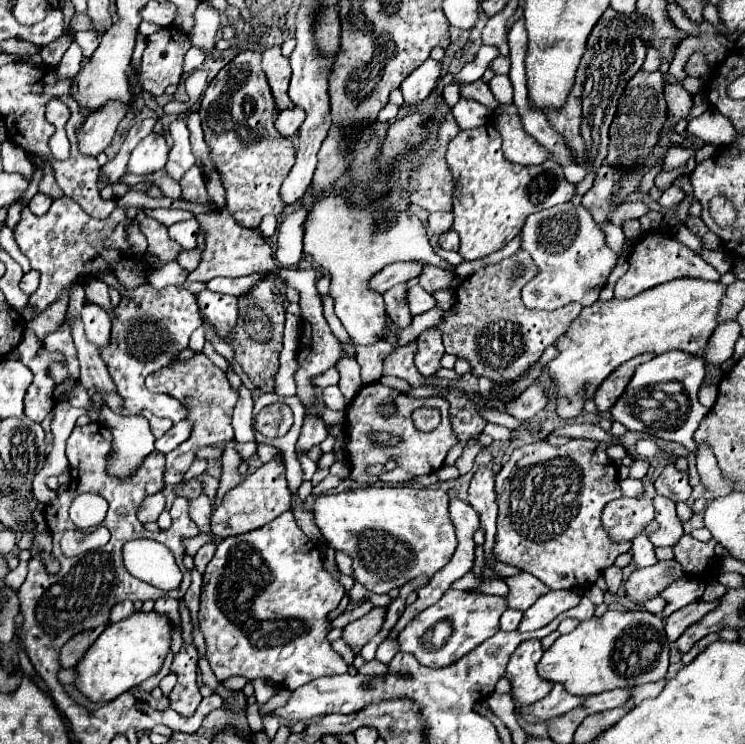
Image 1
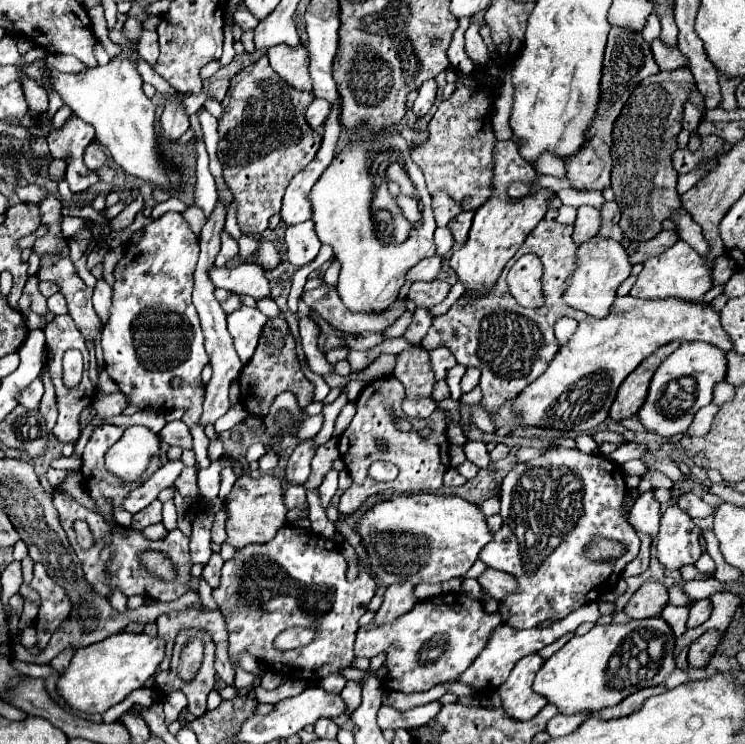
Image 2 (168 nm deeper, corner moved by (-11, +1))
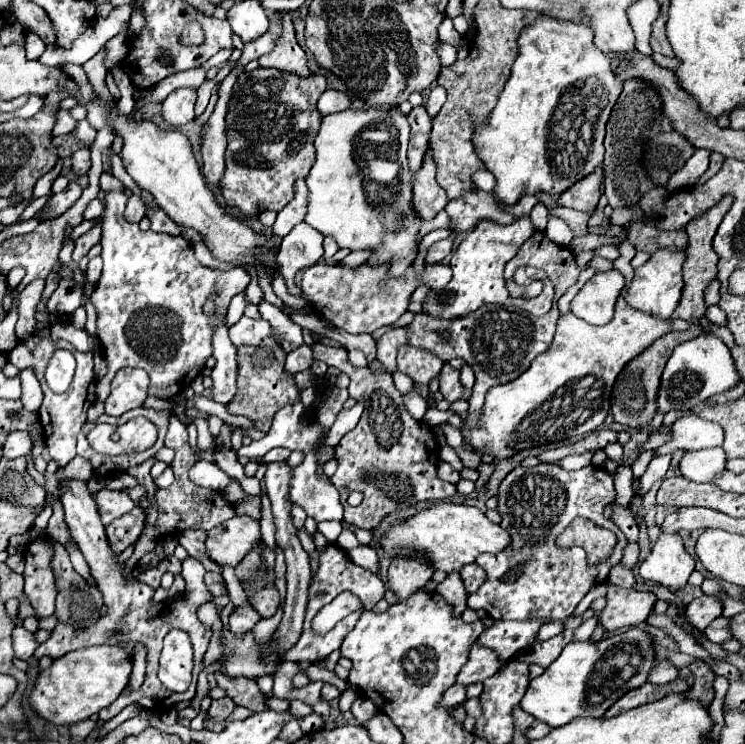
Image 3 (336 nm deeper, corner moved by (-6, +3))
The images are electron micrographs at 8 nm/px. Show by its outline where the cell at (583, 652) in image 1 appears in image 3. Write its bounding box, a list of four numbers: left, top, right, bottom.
[520,627,654,727]

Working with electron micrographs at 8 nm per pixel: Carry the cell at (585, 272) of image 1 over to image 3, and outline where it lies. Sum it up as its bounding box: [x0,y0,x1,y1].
[572,271,624,325]

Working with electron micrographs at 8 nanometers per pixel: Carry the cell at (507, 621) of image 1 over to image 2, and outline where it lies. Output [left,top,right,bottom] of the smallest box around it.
[479,445,639,629]

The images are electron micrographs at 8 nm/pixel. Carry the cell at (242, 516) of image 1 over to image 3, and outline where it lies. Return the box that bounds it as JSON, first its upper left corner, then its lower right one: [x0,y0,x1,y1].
[206,515,260,567]

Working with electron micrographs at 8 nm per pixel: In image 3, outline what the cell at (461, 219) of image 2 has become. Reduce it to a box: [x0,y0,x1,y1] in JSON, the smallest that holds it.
[444,189,518,233]

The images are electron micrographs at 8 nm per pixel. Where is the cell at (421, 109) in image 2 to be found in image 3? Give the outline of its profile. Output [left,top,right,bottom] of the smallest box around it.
[408,107,432,173]

